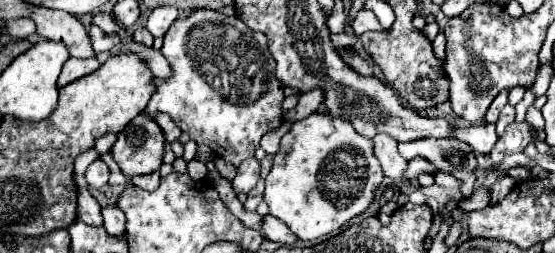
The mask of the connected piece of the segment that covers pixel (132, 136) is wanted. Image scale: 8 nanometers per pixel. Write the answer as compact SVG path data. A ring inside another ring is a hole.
M141 114L117 134L111 156L129 180L137 174L151 174L159 170L163 164L163 144L165 136L157 122Z

